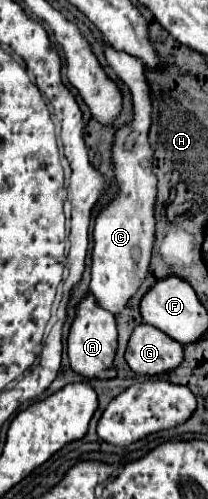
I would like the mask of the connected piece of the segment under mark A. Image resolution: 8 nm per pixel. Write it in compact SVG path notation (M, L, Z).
M89 294L77 308L77 318L71 326L69 340L67 340L67 354L73 372L85 376L85 378L97 378L97 380L109 380L117 376L117 370L113 366L117 350L117 328L115 328L115 316L107 310L99 308L95 298Z

